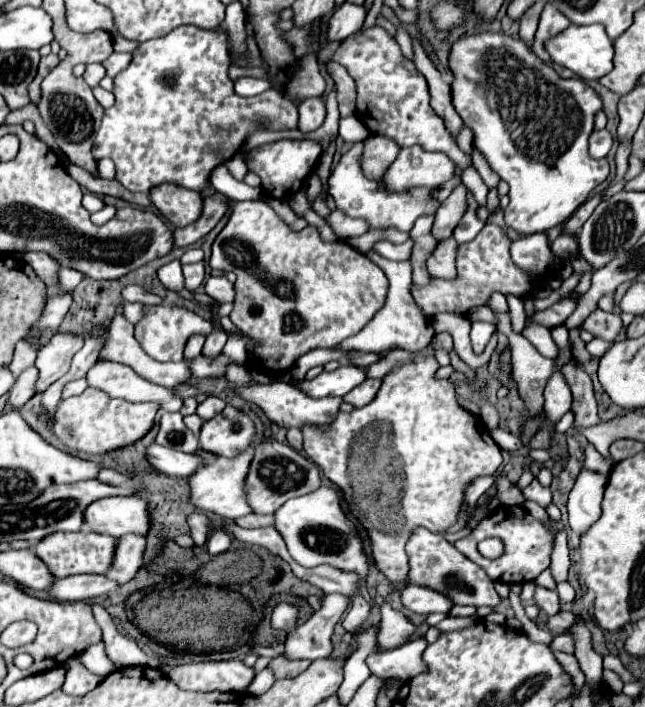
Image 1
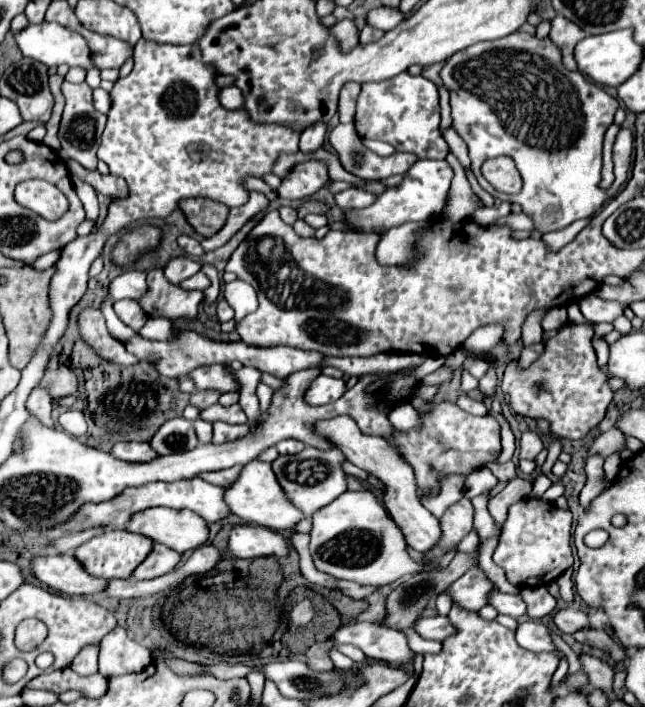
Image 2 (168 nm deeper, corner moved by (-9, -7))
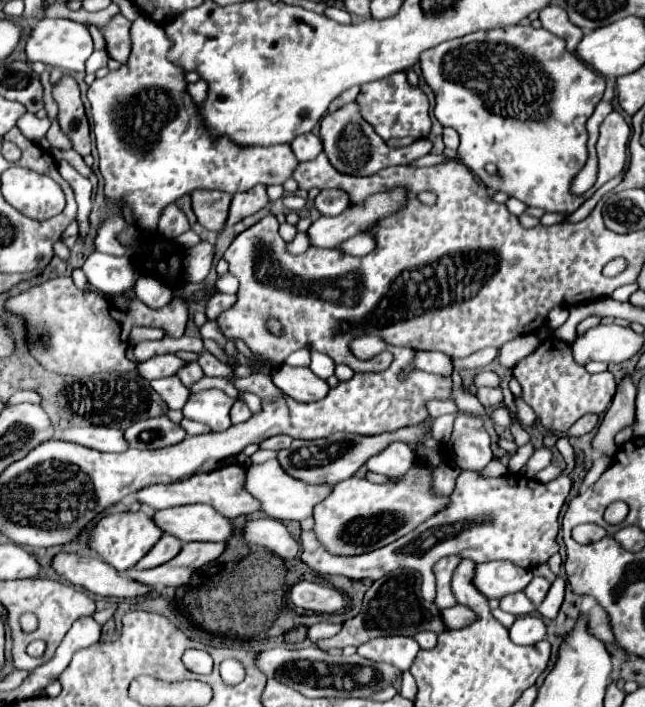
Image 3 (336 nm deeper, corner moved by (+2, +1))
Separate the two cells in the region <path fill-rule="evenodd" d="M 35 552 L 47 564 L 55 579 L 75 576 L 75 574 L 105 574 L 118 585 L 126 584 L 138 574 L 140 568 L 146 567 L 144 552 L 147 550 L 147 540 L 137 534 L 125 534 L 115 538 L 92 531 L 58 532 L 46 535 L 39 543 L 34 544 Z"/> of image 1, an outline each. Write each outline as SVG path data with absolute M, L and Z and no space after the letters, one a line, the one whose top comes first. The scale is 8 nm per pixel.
M92 531L58 532L46 535L34 550L38 557L47 564L55 579L75 576L75 574L105 574L112 566L119 538Z
M137 534L121 536L115 550L112 566L106 573L106 577L115 580L118 585L130 582L142 566L146 567L144 562L146 550L146 537Z

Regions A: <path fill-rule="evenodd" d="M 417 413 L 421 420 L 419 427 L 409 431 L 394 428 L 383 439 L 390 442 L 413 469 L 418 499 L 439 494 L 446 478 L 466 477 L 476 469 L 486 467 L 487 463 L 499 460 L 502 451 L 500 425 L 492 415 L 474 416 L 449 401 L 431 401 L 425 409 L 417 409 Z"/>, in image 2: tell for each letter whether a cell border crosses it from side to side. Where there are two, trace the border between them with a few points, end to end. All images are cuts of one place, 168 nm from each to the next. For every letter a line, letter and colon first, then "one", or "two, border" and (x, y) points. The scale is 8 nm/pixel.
A: one

